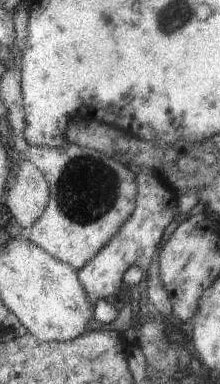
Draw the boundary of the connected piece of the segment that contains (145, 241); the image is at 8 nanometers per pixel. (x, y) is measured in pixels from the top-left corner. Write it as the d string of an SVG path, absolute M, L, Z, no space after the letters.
M148 166L138 168L137 173L139 196L134 214L119 230L118 236L79 271L91 306L95 306L102 299L107 300L110 297L115 299L121 290L123 275L131 266L139 266L143 272L147 272L165 228L171 222L175 222L175 218L179 218L179 195L176 192L176 184L171 180L165 181L159 172L151 170Z

